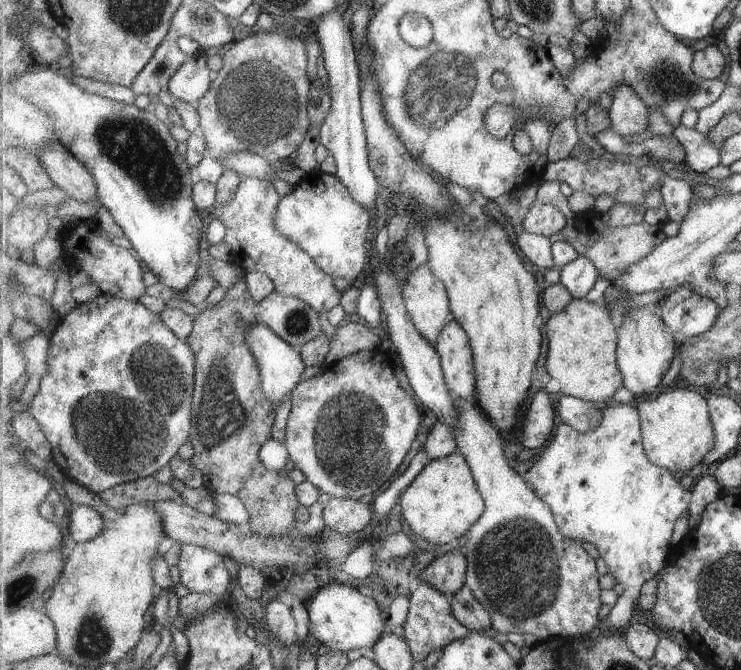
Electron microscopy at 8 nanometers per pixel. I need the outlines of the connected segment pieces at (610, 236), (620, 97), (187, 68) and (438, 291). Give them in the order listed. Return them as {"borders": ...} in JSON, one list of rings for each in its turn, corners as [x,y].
{"borders":[[[[588,212],[576,214],[572,224],[562,230],[561,234],[581,255],[589,257],[598,266],[600,276],[617,281],[627,269],[647,258],[668,236],[662,229],[663,224],[650,225],[645,222],[613,228],[604,223],[603,214]]],[[[619,83],[612,98],[608,111],[616,131],[622,136],[648,131],[650,110],[643,97],[629,83]]],[[[201,51],[179,67],[168,86],[172,96],[191,104],[198,104],[207,94],[215,74],[209,70],[206,57],[207,53]]],[[[425,263],[407,277],[402,291],[414,325],[435,344],[446,324],[455,318],[445,283]]]]}

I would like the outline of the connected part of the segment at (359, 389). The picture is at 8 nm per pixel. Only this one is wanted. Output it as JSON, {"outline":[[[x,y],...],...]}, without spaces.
{"outline":[[[377,348],[375,350],[358,352],[356,355],[351,355],[342,358],[339,362],[336,362],[330,367],[326,367],[320,375],[311,377],[305,381],[297,384],[295,390],[291,390],[291,412],[289,415],[289,424],[287,424],[287,448],[291,452],[291,458],[293,462],[297,464],[296,468],[301,468],[305,472],[305,480],[316,486],[320,492],[327,493],[332,497],[341,498],[365,498],[369,494],[375,494],[386,480],[391,480],[391,476],[397,472],[397,468],[403,464],[407,452],[411,450],[411,444],[413,440],[417,438],[419,434],[419,426],[421,426],[421,420],[423,420],[423,414],[419,412],[419,406],[415,404],[415,398],[409,396],[401,384],[397,382],[395,378],[395,372],[393,372],[393,366],[391,366],[392,355],[389,351],[381,350]]]}

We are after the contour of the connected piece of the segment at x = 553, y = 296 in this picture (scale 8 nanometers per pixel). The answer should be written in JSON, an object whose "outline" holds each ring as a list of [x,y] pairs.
{"outline":[[[560,282],[546,285],[543,300],[544,306],[551,313],[546,330],[548,351],[545,368],[547,372],[560,383],[560,392],[564,395],[579,397],[603,406],[610,404],[614,394],[624,388],[624,376],[618,367],[618,327],[613,324],[608,308],[595,301],[575,299]]]}

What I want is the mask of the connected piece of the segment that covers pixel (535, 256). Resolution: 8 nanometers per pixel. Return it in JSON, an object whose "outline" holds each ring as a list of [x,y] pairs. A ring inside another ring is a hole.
{"outline":[[[525,230],[521,233],[516,233],[516,235],[518,247],[534,266],[537,266],[541,271],[546,268],[555,268],[560,272],[561,267],[557,267],[555,264],[552,253],[553,242],[549,240],[549,237]]]}

